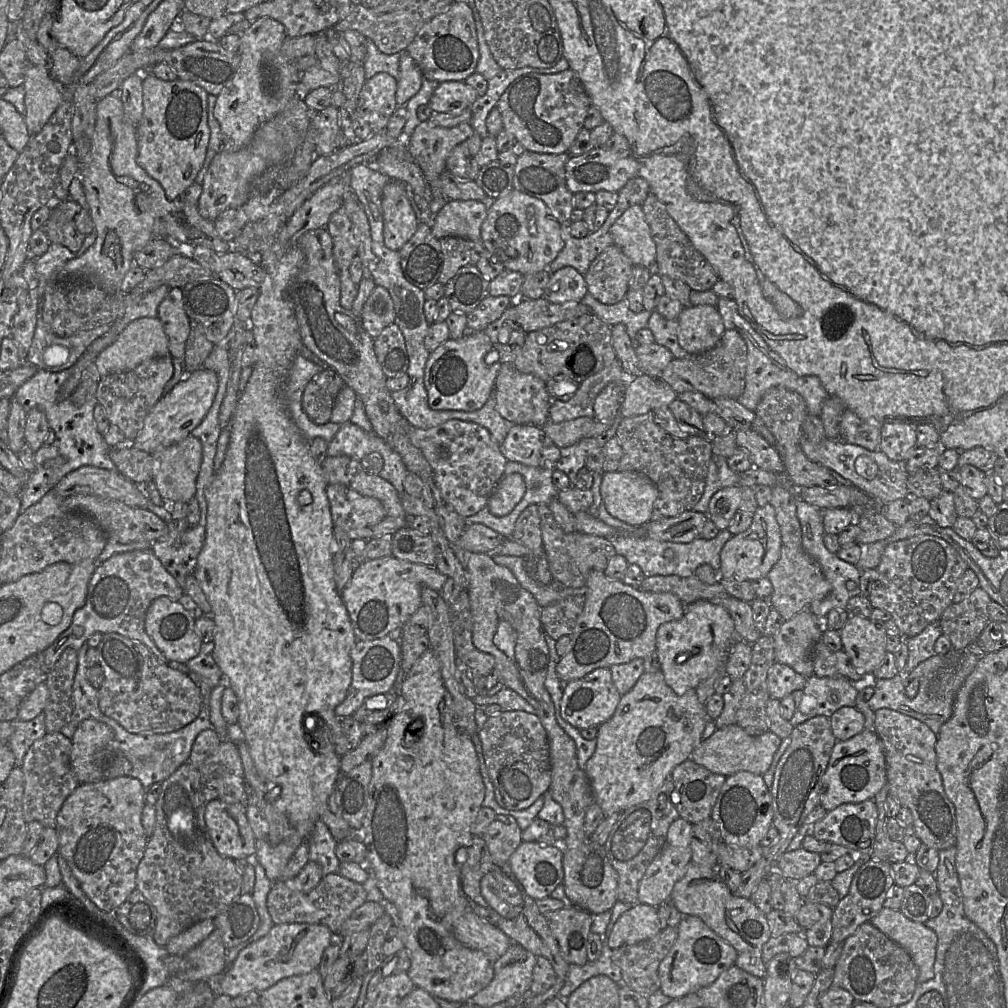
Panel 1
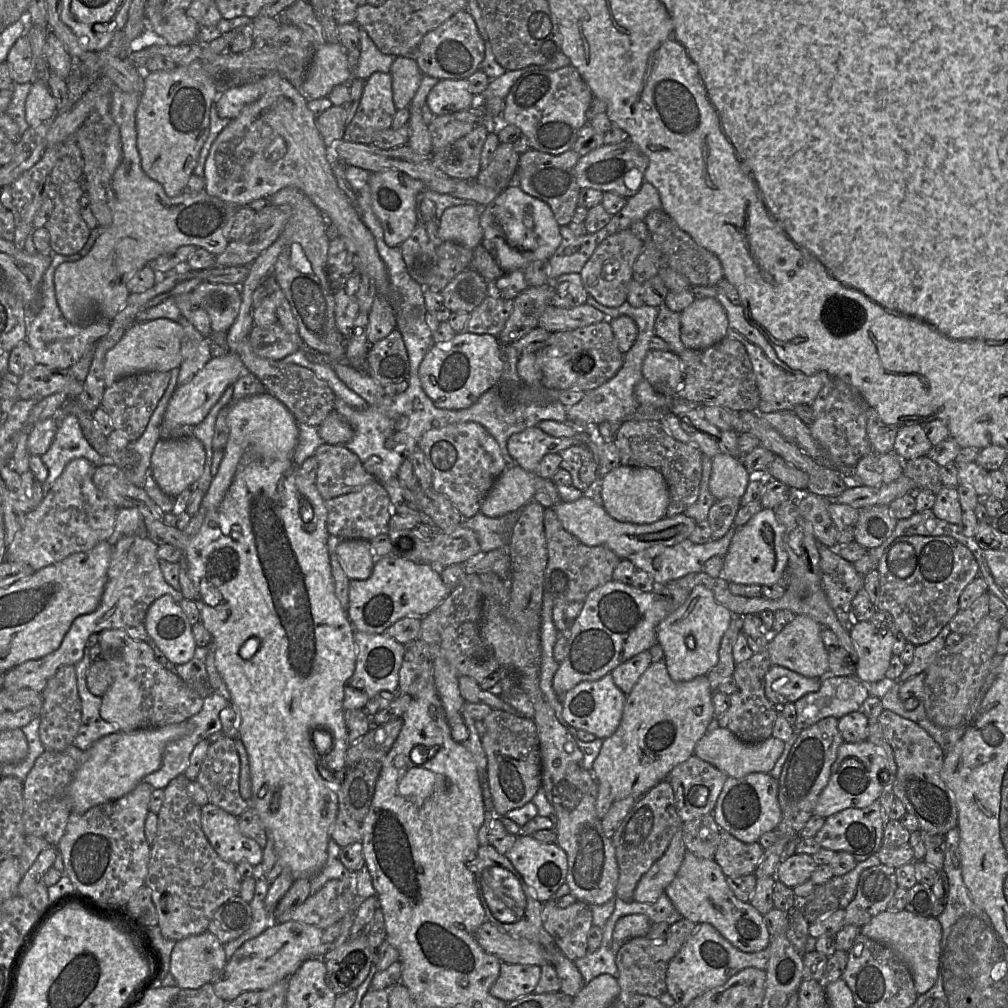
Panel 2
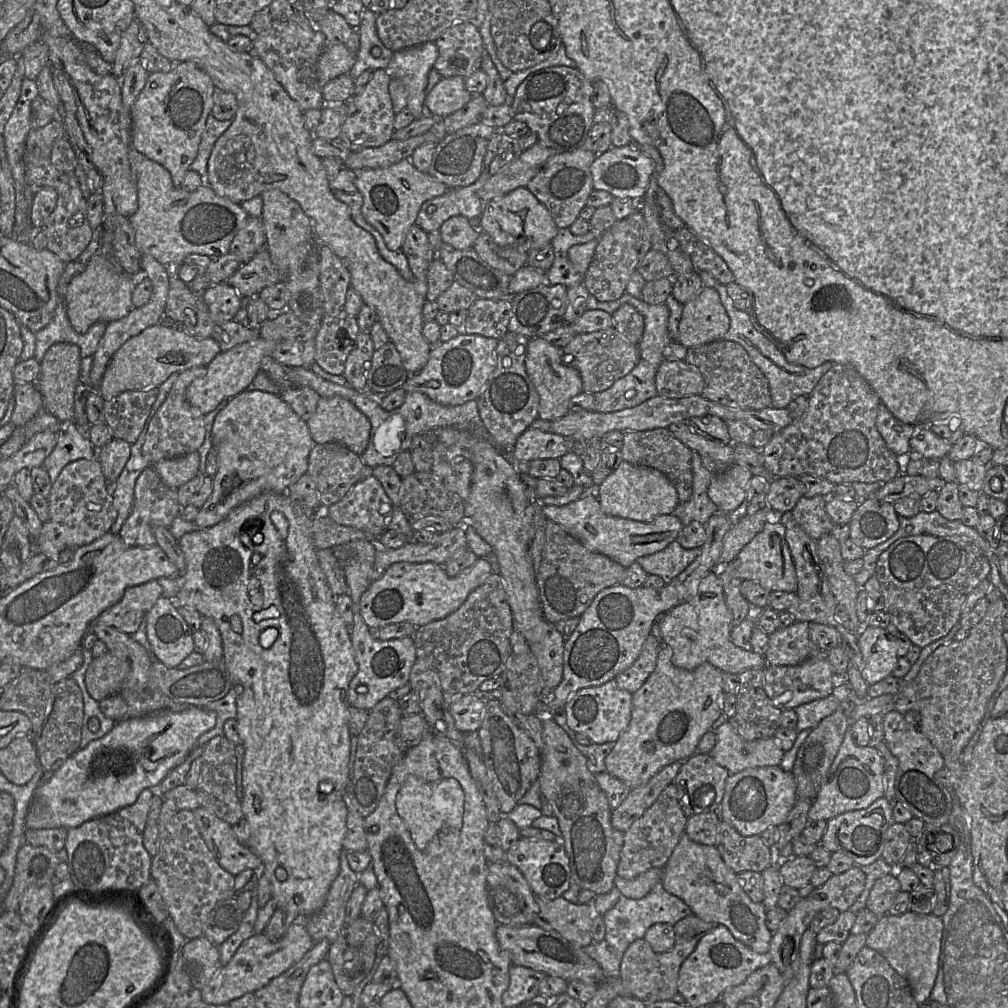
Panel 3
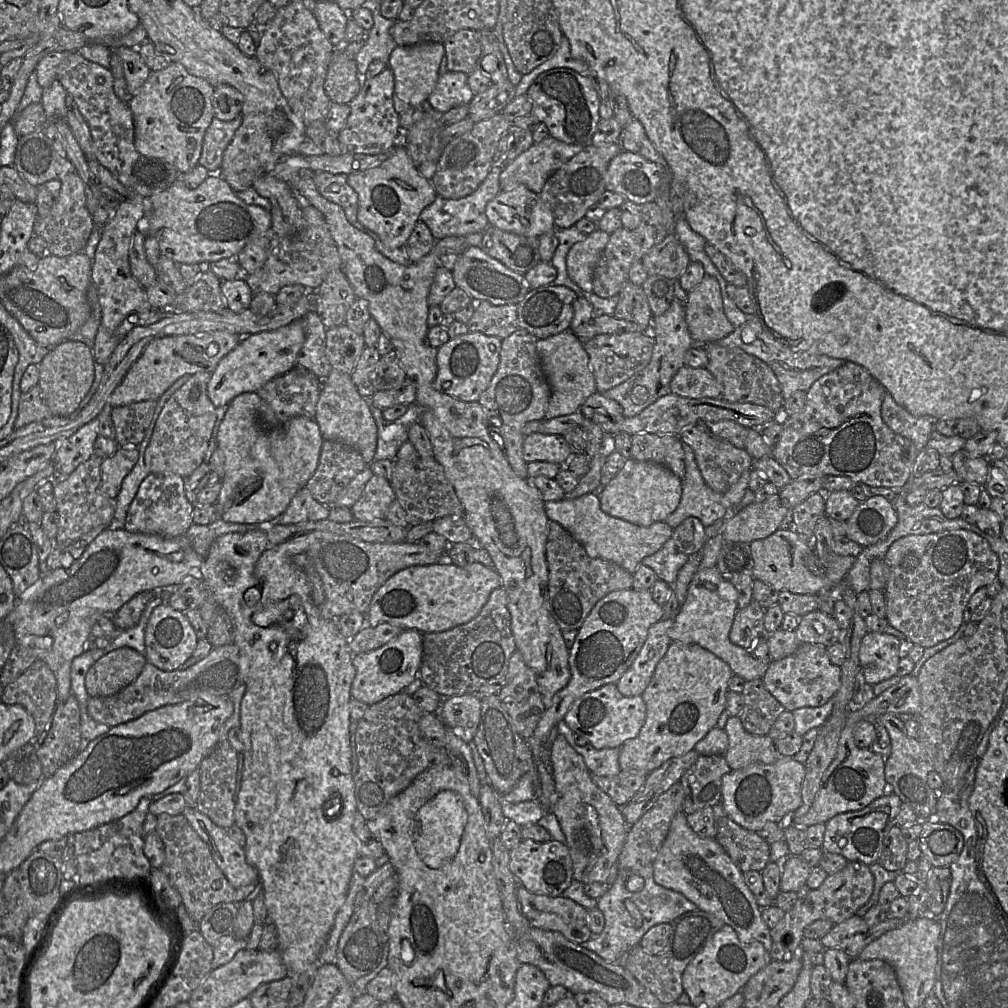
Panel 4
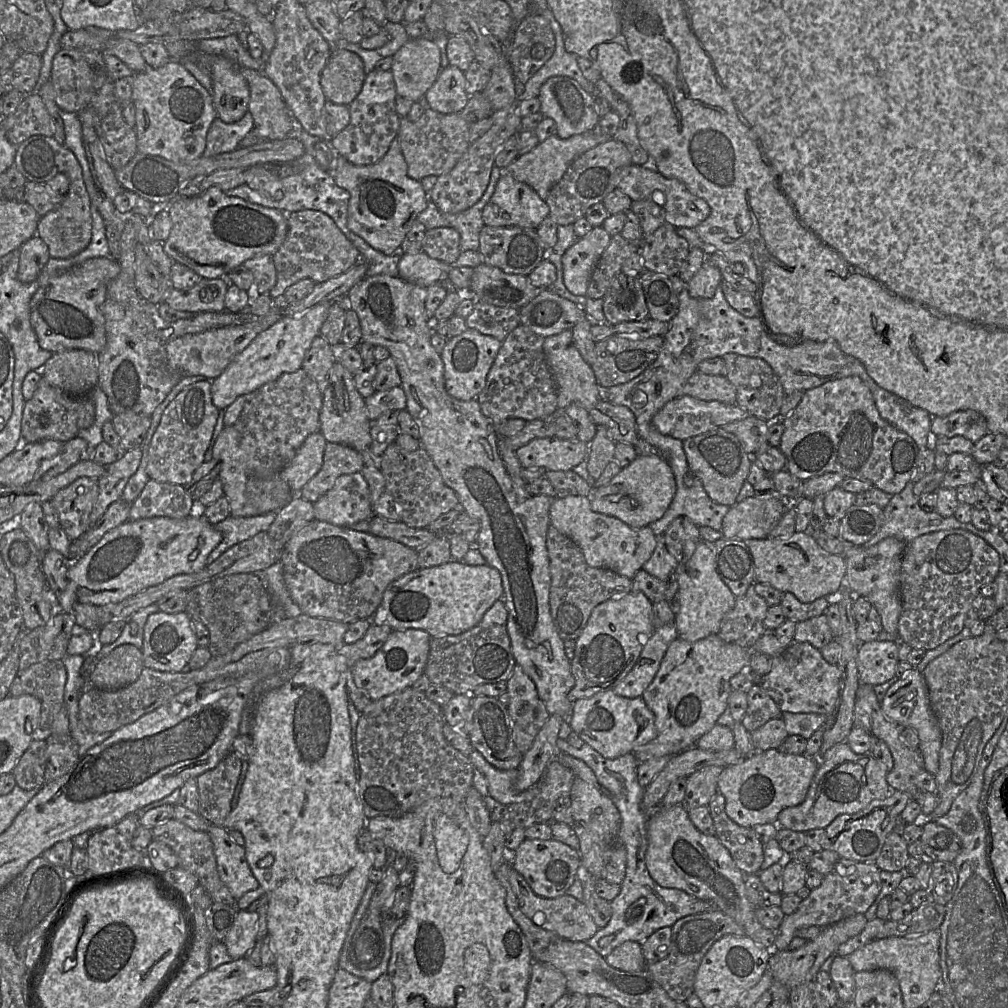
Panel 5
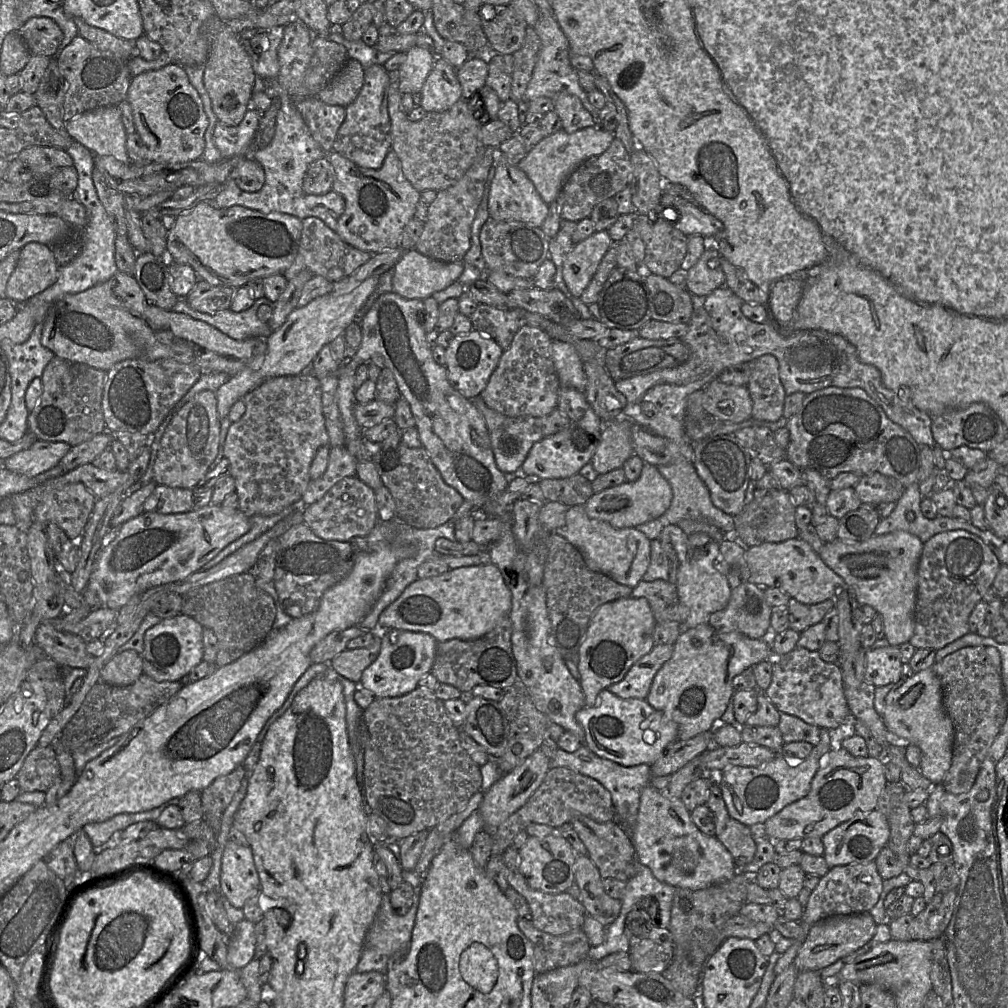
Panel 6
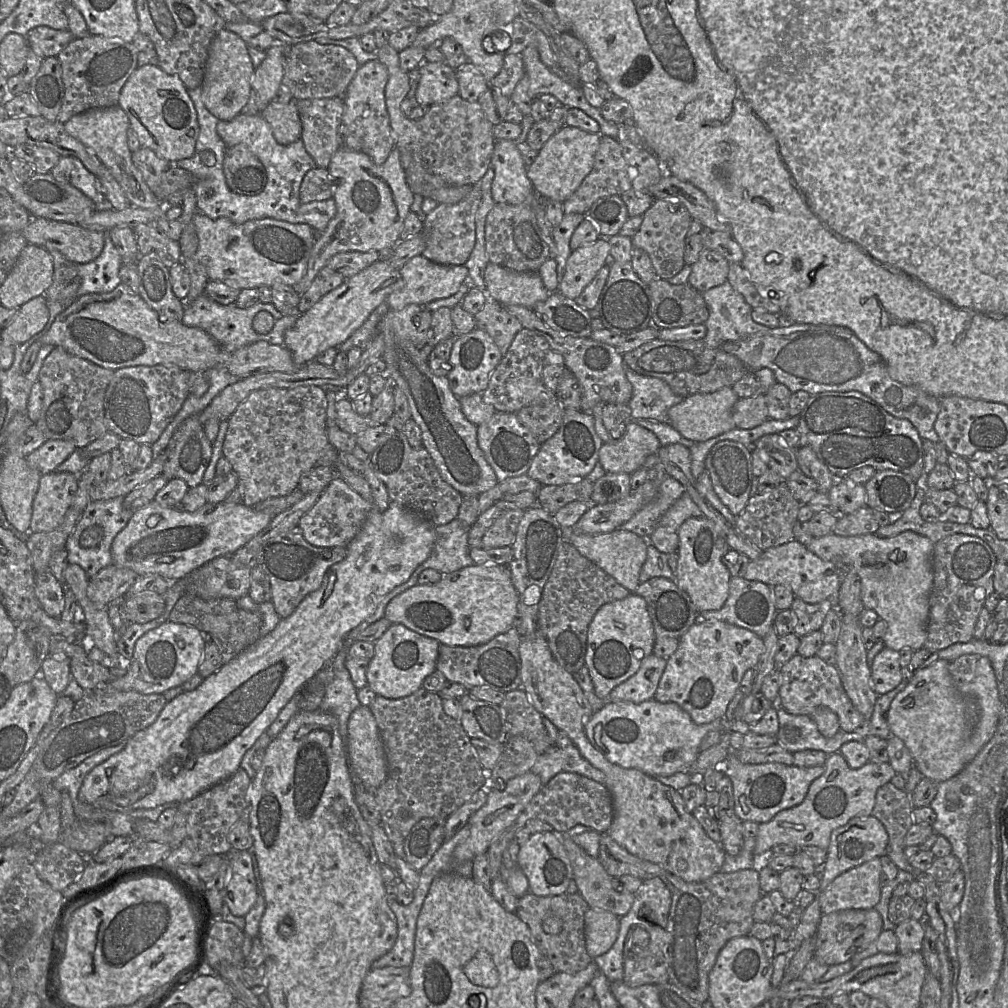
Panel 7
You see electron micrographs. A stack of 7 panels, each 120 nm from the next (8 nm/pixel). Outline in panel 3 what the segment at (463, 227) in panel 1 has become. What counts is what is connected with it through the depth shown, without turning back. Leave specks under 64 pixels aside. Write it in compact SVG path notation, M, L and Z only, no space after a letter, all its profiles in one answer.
M464 216L447 219L440 228L442 241L458 250L472 248L481 231Z

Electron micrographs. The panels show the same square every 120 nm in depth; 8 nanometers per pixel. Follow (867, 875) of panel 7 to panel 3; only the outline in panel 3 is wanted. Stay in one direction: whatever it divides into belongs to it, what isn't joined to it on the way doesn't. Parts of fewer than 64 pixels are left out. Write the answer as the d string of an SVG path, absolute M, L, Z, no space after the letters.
M854 865L849 870L833 875L820 887L813 891L787 912L786 918L780 927L773 932L770 941L769 953L772 962L779 970L785 981L793 978L800 964L800 942L803 933L809 928L812 919L821 911L835 908L840 912L850 910L850 907L860 896L865 887L866 875L861 867Z

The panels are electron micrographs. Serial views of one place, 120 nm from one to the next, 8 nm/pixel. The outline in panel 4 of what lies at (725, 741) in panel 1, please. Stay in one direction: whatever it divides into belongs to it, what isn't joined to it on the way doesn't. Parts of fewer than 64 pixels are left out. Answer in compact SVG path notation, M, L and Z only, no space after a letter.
M737 716L728 718L724 730L728 735L728 748L724 757L731 770L758 763L772 764L780 757L775 741L768 735L747 732Z

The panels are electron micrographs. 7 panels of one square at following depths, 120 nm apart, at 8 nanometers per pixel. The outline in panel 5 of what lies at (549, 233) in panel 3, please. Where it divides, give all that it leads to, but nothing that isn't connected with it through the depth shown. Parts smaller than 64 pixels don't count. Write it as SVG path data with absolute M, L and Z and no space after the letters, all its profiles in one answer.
M503 169L482 217L487 226L537 229L549 213L548 204L531 186L517 181Z

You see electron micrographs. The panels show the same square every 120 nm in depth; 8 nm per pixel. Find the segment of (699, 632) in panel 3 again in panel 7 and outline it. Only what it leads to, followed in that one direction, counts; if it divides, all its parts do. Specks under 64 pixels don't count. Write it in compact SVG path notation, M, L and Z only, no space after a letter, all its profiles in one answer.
M706 517L687 519L678 531L678 539L676 585L688 594L699 613L720 610L728 599L731 580L724 563L724 556L730 550L726 540Z

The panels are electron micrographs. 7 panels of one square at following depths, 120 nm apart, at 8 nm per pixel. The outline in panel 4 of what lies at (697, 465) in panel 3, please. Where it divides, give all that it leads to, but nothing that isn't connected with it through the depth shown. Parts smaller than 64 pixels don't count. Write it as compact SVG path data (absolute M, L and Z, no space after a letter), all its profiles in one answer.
M683 442L682 446L685 453L682 495L679 505L664 522L674 530L688 517L699 519L705 528L720 519L727 519L731 512L721 504L722 494L714 492L706 485L693 450Z

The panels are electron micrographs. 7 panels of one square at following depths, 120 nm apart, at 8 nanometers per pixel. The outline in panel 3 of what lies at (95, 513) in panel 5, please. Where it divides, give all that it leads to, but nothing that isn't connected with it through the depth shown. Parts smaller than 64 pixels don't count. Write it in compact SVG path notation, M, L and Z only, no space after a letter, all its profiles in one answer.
M113 438L102 448L98 449L97 458L110 488L119 478L130 454L131 444L118 438Z

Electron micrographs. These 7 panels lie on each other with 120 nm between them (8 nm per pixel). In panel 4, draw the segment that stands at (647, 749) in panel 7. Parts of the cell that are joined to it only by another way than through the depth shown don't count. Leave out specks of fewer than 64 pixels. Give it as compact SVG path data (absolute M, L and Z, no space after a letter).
M610 683L577 698L564 717L564 721L576 734L584 737L596 749L621 747L629 739L638 736L646 719L646 704L641 696L624 696L616 684Z

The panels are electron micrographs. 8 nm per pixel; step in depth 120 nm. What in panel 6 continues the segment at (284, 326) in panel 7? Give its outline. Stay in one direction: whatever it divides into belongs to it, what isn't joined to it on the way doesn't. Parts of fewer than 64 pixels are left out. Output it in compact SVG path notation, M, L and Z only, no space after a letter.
M262 297L255 299L250 308L241 312L225 309L214 314L207 314L194 310L185 298L179 298L171 311L183 313L195 320L203 321L234 340L246 338L265 339L273 330L271 330L267 322L262 322L257 318L256 311L263 304L273 308L273 302Z

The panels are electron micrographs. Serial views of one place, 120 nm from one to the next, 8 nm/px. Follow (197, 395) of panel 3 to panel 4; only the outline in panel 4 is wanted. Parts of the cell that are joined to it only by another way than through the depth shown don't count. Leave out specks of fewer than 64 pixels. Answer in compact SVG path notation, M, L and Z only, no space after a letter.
M294 320L276 330L243 337L210 374L206 389L209 400L217 408L228 405L239 394L258 391L270 380L295 367L296 357L304 341L305 333L301 320Z

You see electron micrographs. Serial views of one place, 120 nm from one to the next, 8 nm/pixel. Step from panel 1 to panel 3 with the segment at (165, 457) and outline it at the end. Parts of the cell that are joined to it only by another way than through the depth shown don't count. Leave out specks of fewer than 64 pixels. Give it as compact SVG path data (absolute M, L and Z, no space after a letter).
M199 452L163 459L152 464L152 467L168 487L178 489L199 473Z

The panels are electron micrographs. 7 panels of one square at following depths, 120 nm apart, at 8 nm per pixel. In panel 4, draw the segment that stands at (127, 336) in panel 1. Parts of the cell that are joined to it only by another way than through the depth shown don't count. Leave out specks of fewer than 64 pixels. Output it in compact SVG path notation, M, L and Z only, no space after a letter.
M225 331L196 335L168 336L151 341L132 364L122 381L111 393L107 404L125 406L135 402L155 400L180 377L199 372L212 373L219 361L242 340L237 334Z

